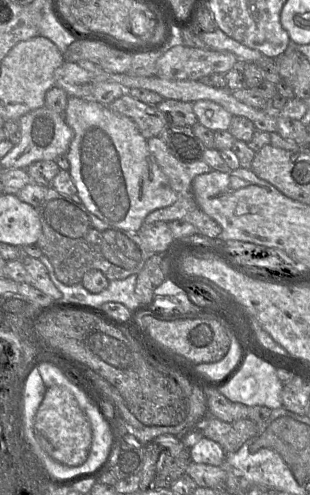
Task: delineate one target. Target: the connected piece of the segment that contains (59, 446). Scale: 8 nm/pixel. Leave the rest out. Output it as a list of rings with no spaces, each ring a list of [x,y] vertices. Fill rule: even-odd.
[[[51,386],[46,389],[34,418],[34,433],[42,449],[55,461],[66,466],[80,466],[86,461],[92,443],[91,425],[66,388]]]

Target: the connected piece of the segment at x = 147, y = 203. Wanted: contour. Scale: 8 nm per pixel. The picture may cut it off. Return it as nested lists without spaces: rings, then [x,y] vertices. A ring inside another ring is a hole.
[[[70,96],[63,114],[73,131],[73,139],[66,153],[69,170],[82,204],[104,223],[128,232],[139,232],[145,217],[152,211],[172,205],[176,194],[165,174],[148,149],[147,139],[130,118],[111,111],[107,105],[91,98]]]

